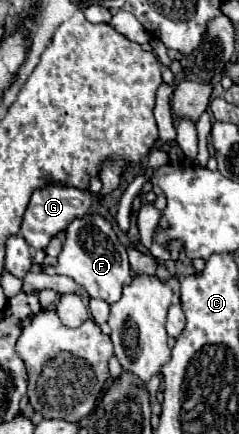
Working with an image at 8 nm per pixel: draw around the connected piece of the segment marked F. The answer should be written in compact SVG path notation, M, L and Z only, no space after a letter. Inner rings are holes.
M89 213L83 219L71 221L65 231L63 251L59 255L59 263L55 267L43 266L43 269L33 263L30 271L51 273L51 275L67 275L77 285L81 285L91 299L103 299L109 305L119 301L123 285L131 283L131 269L127 259L127 249L117 239L113 225L97 213Z

